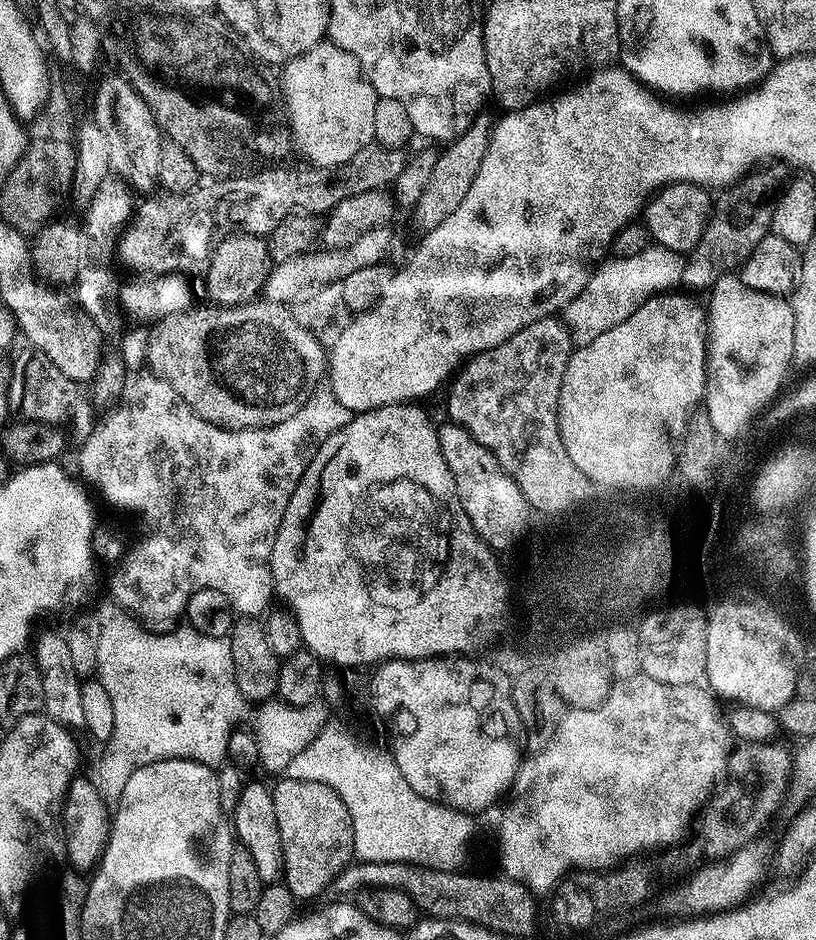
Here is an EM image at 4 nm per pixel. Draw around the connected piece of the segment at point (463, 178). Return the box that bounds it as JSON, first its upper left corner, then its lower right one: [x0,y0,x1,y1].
[414,114,490,230]

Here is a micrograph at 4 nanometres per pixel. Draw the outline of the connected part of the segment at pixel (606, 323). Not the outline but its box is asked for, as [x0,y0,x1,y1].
[562,246,683,345]

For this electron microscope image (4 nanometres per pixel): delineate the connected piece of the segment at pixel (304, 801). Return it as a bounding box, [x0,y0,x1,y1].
[274,780,354,901]

